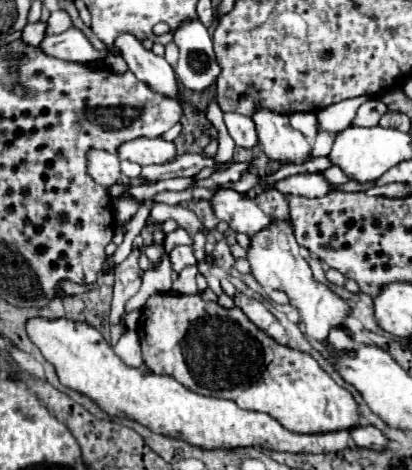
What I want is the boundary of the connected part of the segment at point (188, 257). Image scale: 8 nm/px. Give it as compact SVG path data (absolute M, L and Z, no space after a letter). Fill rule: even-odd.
M174 247L174 251L168 255L174 269L180 273L186 265L198 265L198 259L194 257L194 249L192 247Z

